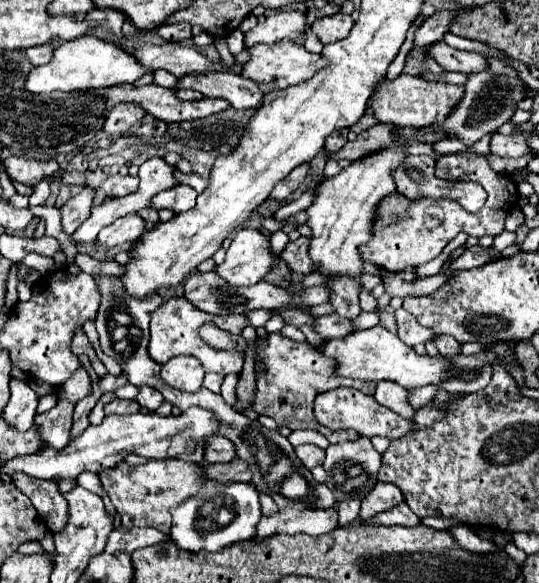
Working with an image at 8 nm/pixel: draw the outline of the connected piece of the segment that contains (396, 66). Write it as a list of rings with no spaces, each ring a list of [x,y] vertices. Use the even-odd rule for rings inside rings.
[[[420,16],[420,18],[418,18],[418,20],[414,22],[414,24],[412,24],[412,28],[408,30],[407,35],[406,35],[406,40],[402,44],[396,58],[388,67],[387,74],[386,74],[386,77],[388,79],[394,80],[402,73],[403,68],[404,68],[405,58],[408,52],[410,52],[412,48],[412,32],[414,32],[414,26],[416,26],[418,22],[422,22],[422,20],[424,20],[424,18]]]

